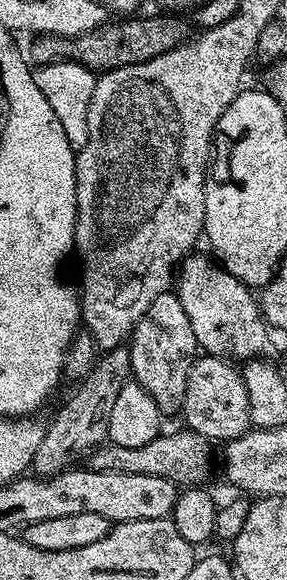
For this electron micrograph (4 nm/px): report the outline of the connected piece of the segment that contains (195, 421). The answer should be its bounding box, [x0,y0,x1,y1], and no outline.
[181,354,251,441]

